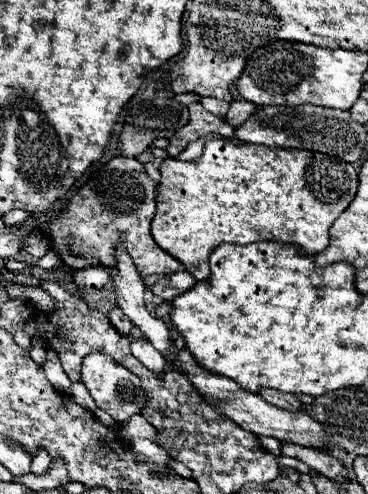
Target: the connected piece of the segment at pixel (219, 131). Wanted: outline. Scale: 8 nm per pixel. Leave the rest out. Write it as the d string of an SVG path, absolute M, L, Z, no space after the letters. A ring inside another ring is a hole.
M192 104L190 106L190 122L180 128L180 132L176 132L176 136L170 138L170 146L166 148L168 156L176 158L180 152L186 150L186 146L202 136L208 134L216 134L222 138L234 138L234 126L230 126L224 118L214 116L212 112L208 112L202 104Z

